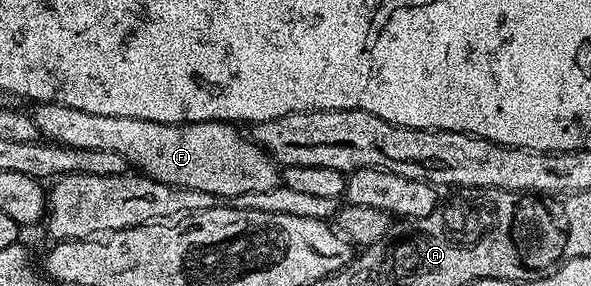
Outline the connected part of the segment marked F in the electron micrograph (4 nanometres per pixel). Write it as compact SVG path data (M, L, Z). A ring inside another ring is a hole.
M63 104L33 105L32 119L38 127L39 137L52 144L63 144L66 148L83 148L84 150L116 150L141 175L151 176L172 186L188 190L208 190L208 194L219 198L249 194L255 190L272 190L280 182L280 168L253 139L241 136L235 125L220 120L209 120L199 124L161 124L132 118L112 118L104 114L88 114L84 110L69 108Z

